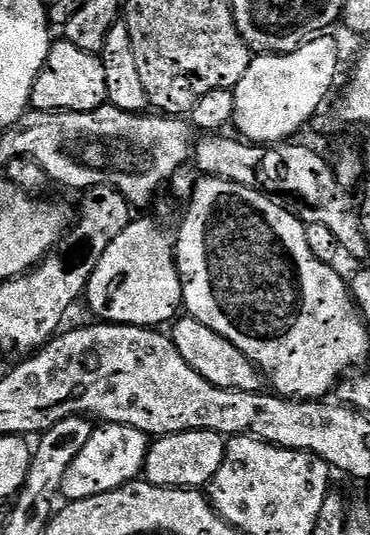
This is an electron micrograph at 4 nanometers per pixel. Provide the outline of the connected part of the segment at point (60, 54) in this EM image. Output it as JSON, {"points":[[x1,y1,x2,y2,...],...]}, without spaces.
{"points":[[62,37,51,42,50,52,40,69,30,94,30,107,35,111,95,111,107,106,108,81,98,55,72,45]]}

